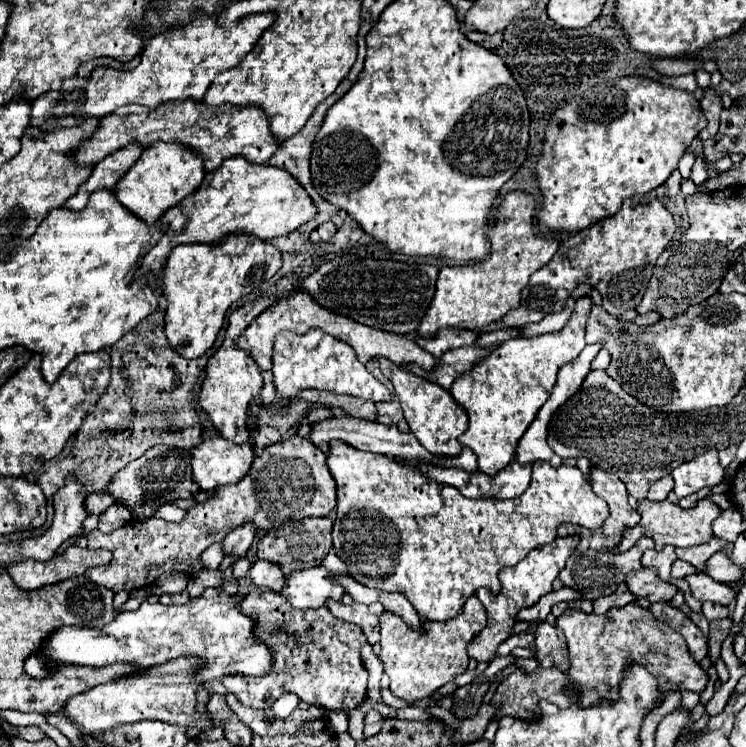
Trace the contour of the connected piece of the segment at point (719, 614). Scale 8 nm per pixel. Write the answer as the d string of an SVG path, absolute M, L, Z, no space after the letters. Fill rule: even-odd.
M703 602L703 616L711 622L717 618L727 618L727 608L719 606L715 602Z

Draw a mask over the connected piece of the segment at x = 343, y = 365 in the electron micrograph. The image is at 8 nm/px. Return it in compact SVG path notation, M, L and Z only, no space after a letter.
M311 328L305 334L281 332L275 340L275 356L273 356L273 384L281 398L295 398L303 388L315 390L333 390L339 394L351 394L373 402L383 402L389 398L389 390L367 372L365 364L359 362L355 350L321 328Z

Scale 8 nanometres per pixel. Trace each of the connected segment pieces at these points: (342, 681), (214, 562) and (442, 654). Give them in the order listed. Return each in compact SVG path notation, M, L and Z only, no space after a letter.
M271 590L249 592L245 596L245 600L241 602L241 610L243 610L243 614L247 614L255 620L253 636L259 642L267 644L267 648L271 648L271 658L273 658L269 674L263 674L263 676L225 674L221 678L227 692L235 694L243 706L257 708L257 710L269 710L273 706L273 702L281 694L287 694L287 692L297 694L303 702L307 702L311 706L319 706L319 708L333 710L333 712L351 712L357 706L361 706L361 702L365 702L365 698L367 698L367 670L361 662L359 650L367 640L365 640L363 632L359 632L359 626L331 616L327 606L307 608L307 610L291 608L291 604L287 604L287 600L283 600L277 592L271 592Z
M213 544L213 546L209 546L203 554L201 554L201 564L203 564L203 568L219 568L219 564L221 564L221 560L223 560L223 552L221 552L221 544Z
M469 596L463 604L461 614L447 622L423 622L421 628L411 628L401 616L385 610L381 614L381 662L385 664L385 674L391 678L391 692L397 698L413 704L415 700L429 698L437 688L451 682L457 674L467 670L467 644L471 638L485 628L487 616L483 604Z

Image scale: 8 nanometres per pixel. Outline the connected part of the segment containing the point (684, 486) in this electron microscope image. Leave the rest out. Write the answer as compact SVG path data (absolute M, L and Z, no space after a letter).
M709 450L703 456L685 462L681 466L677 466L671 476L675 480L673 492L683 498L689 496L701 488L711 488L715 484L721 482L725 470L719 466L719 458L717 458L717 450Z

